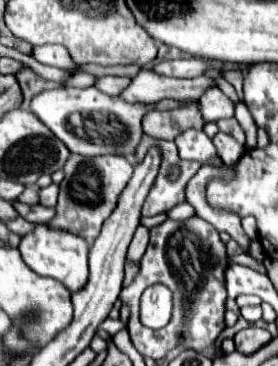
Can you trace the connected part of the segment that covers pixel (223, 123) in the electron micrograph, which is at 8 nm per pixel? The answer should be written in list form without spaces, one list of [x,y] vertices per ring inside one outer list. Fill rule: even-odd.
[[[231,117],[231,119],[221,119],[221,121],[217,121],[217,125],[219,125],[221,131],[233,135],[241,145],[245,143],[245,131],[241,129],[241,125],[239,125],[239,121],[237,121],[235,117]]]

